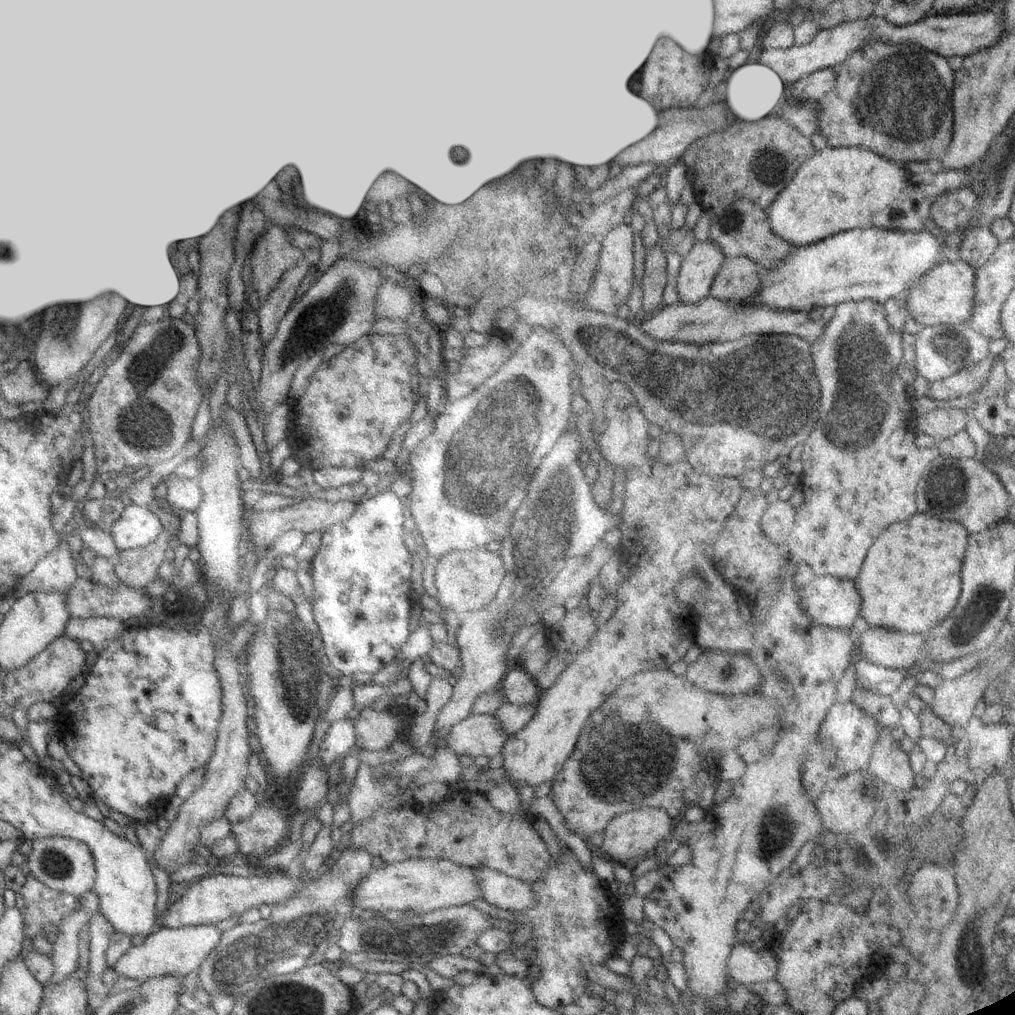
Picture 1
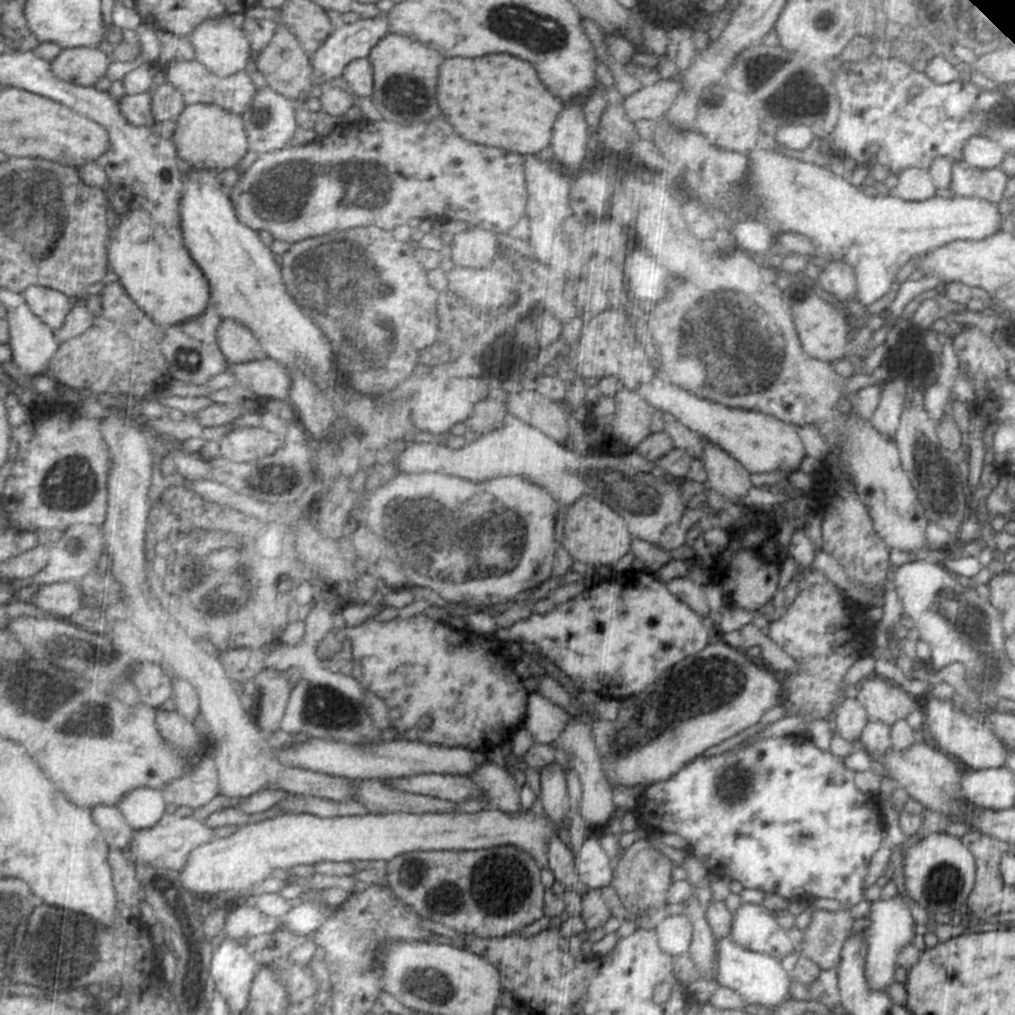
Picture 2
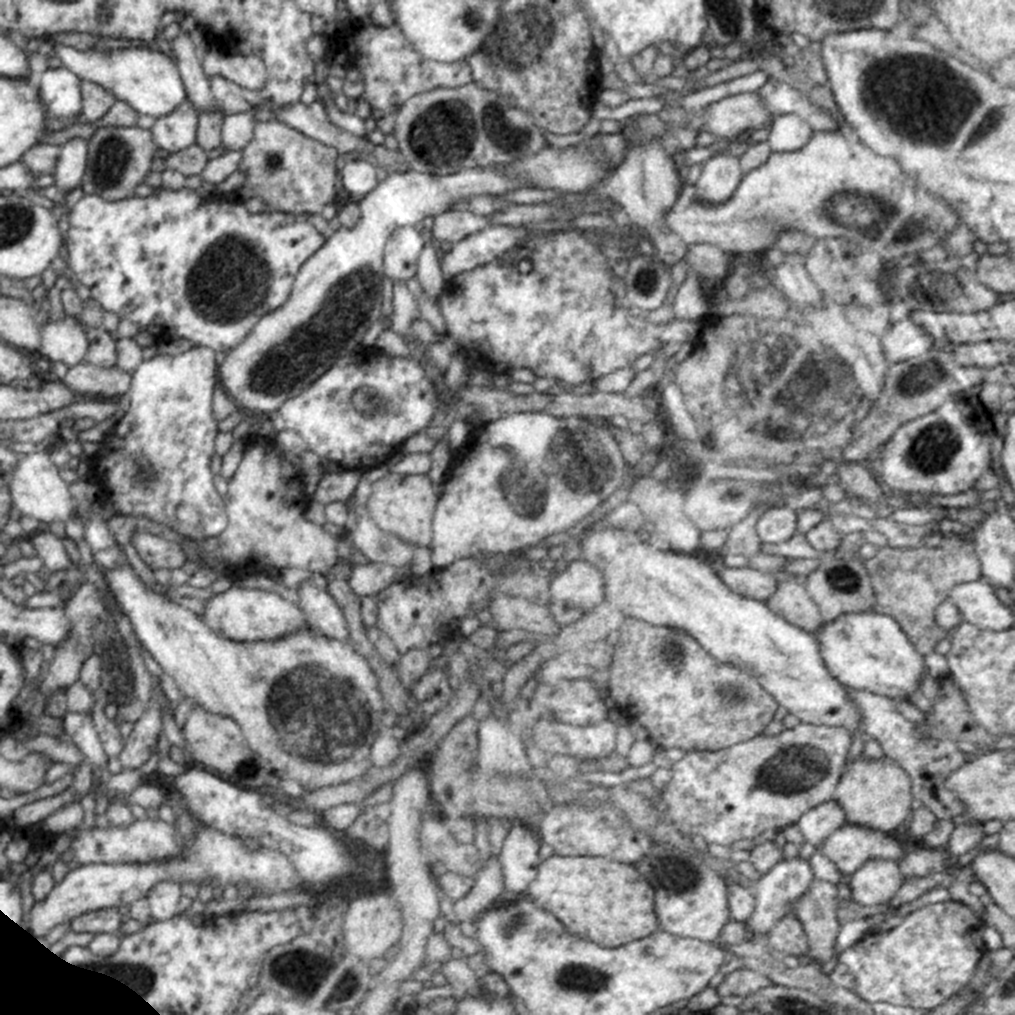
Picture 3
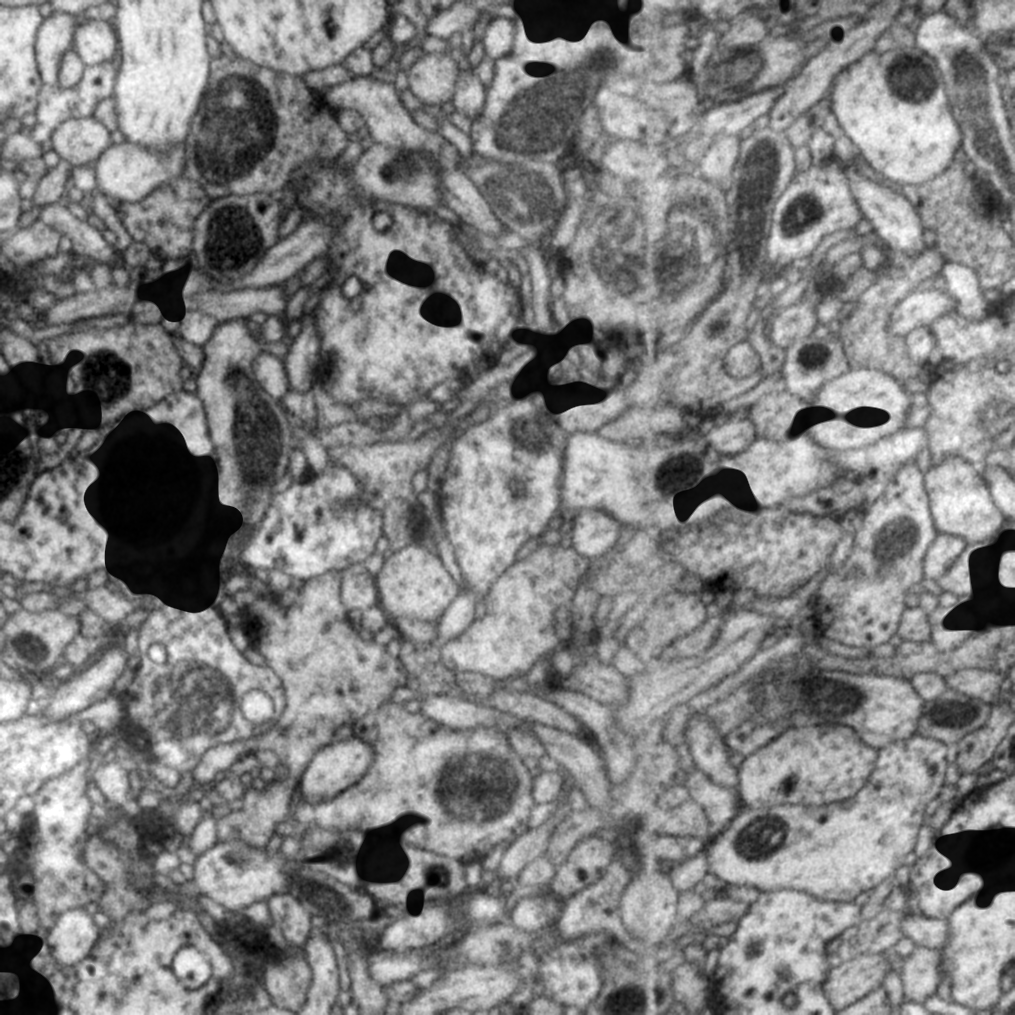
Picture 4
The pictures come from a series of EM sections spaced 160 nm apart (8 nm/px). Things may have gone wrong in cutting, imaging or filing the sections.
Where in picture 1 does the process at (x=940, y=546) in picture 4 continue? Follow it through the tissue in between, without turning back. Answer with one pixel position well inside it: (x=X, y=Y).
(x=945, y=349)

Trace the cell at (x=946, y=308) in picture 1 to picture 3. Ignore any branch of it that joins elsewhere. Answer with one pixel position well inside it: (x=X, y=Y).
(x=877, y=796)

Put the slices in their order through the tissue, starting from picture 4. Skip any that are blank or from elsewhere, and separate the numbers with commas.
4, 3, 2, 1

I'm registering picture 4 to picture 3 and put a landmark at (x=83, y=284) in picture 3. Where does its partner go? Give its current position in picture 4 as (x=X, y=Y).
(x=34, y=583)

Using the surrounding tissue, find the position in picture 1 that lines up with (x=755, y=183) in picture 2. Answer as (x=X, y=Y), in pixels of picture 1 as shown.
(x=777, y=814)

